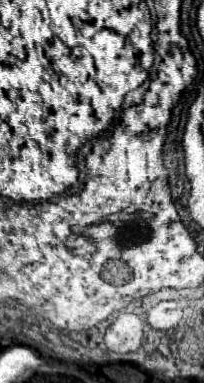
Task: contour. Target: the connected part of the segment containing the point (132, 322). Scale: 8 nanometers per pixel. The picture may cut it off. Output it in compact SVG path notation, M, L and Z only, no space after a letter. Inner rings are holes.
M122 313L106 329L104 341L106 341L106 347L114 353L132 353L140 349L142 335L144 335L142 319L134 313Z

